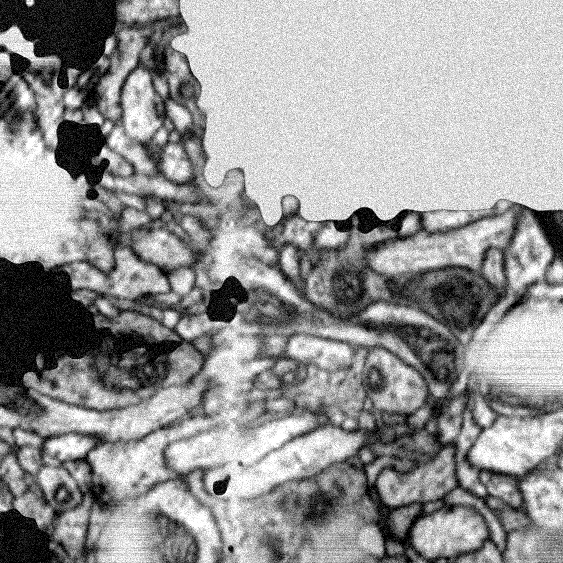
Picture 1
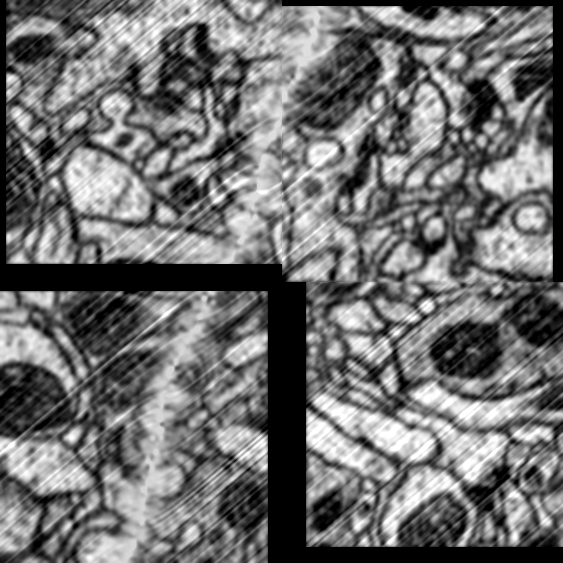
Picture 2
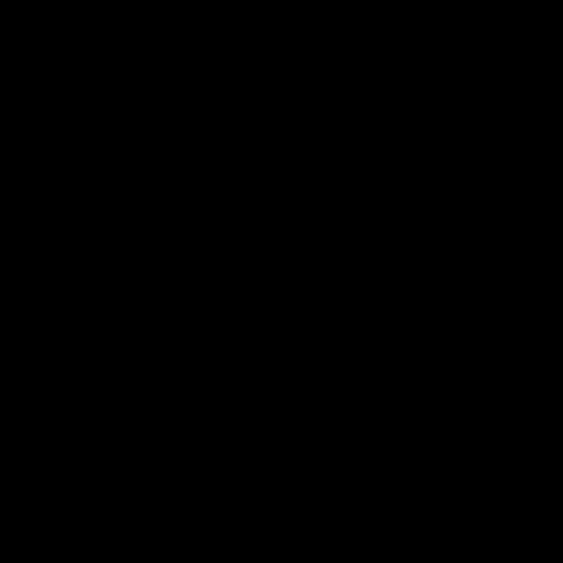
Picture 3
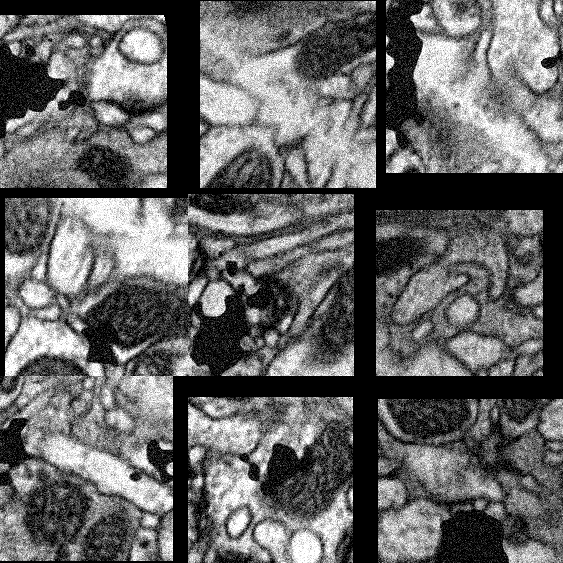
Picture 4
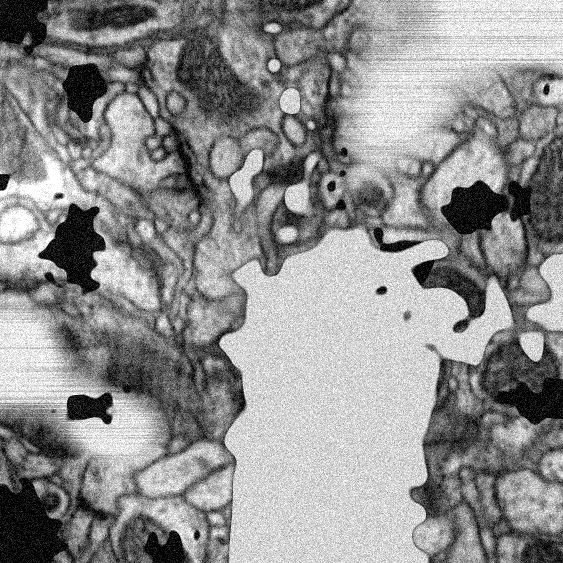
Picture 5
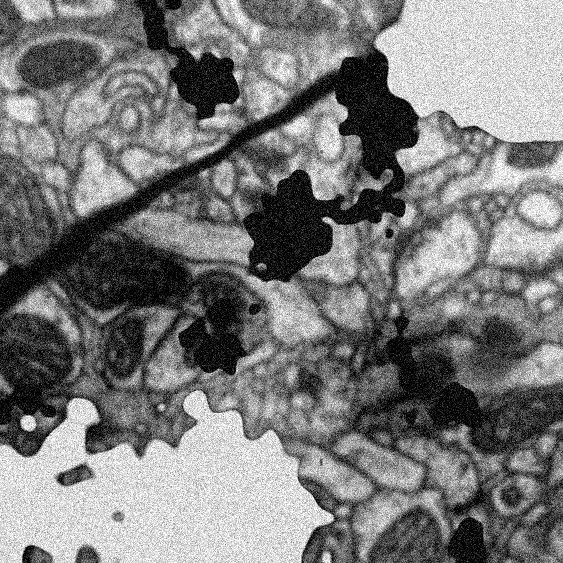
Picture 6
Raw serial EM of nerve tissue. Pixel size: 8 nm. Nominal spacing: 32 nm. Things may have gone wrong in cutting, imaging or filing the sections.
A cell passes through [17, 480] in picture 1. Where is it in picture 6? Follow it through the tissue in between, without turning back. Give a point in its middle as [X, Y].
[559, 469]

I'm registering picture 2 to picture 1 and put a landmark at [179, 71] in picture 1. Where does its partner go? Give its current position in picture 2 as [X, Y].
[385, 83]

